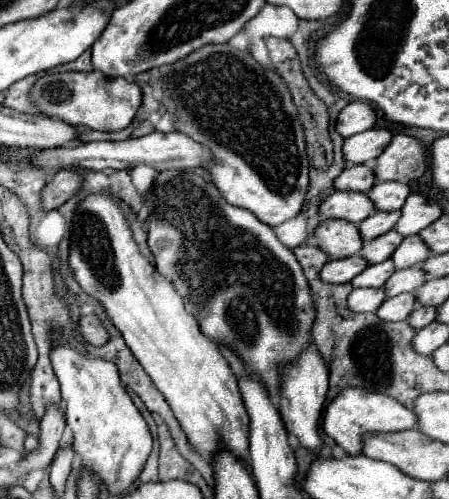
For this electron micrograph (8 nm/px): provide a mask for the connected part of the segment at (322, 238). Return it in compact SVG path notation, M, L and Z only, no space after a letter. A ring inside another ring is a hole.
M329 219L321 221L315 229L315 237L319 241L319 247L331 257L331 259L343 259L359 253L365 245L363 237L359 235L359 227L351 221L341 219Z

